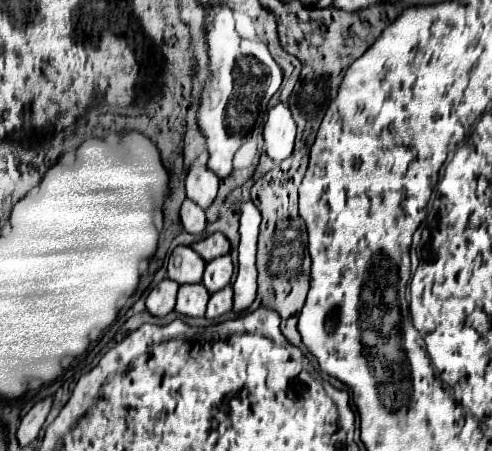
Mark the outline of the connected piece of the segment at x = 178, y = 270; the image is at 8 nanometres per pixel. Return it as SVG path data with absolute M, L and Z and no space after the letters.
M178 246L168 258L168 278L178 284L202 282L204 264L206 262L190 246Z

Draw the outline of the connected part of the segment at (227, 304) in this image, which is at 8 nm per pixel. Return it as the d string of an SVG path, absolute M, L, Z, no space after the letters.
M226 286L226 288L222 288L220 292L210 294L208 312L206 312L206 318L208 318L208 320L220 318L220 316L228 314L230 310L232 310L232 286Z

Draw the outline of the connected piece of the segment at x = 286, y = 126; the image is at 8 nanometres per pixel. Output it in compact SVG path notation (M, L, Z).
M278 104L268 112L268 120L264 124L262 136L264 136L264 152L274 162L282 162L292 154L296 124L292 120L288 106Z

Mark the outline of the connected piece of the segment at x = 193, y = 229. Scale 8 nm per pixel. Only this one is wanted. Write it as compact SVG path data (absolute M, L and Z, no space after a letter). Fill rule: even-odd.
M184 200L180 206L180 222L188 234L200 236L206 228L204 210L198 208L198 204L194 204L192 200Z

